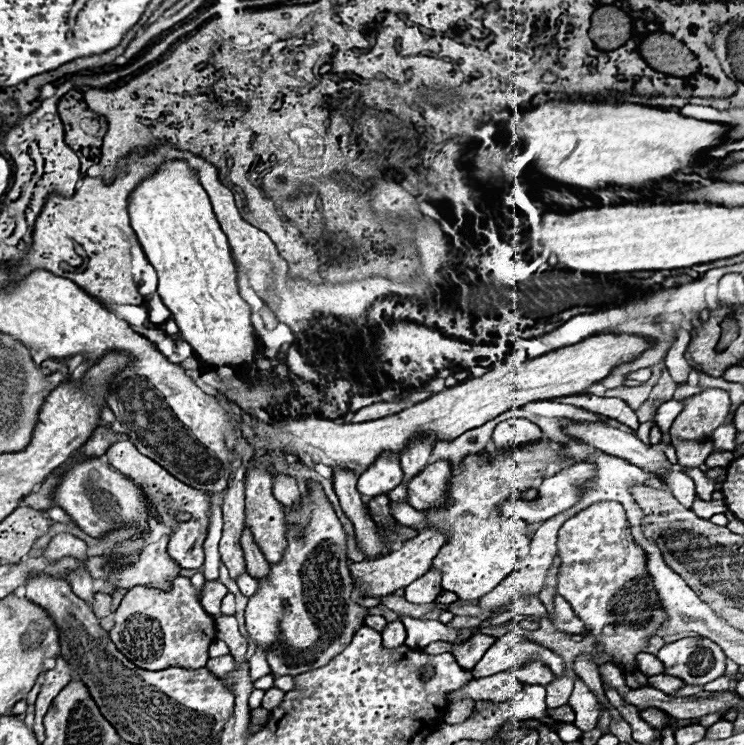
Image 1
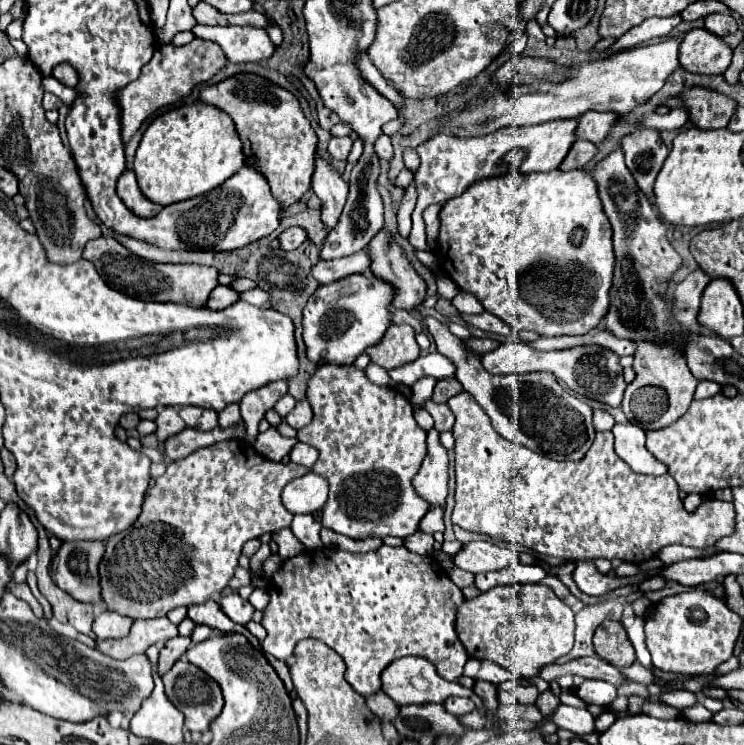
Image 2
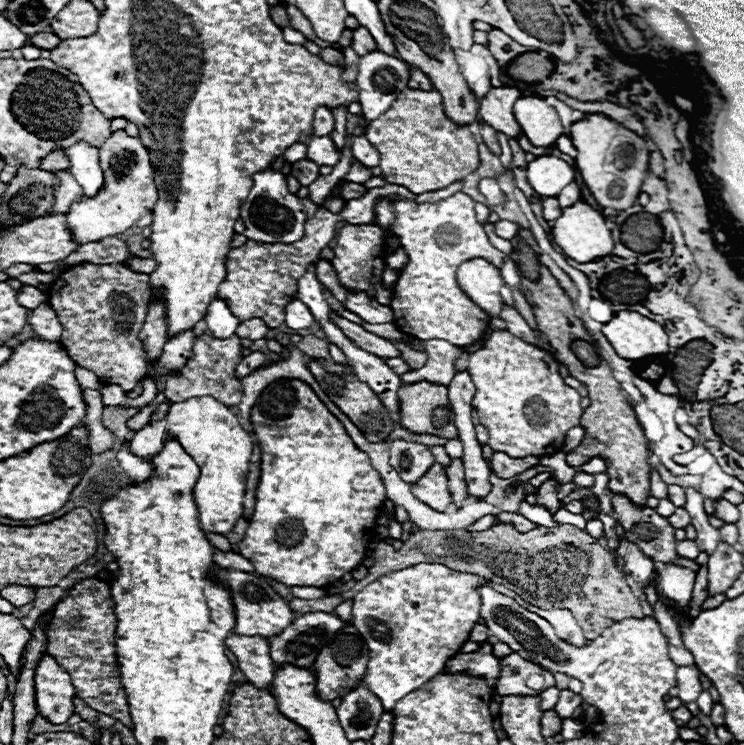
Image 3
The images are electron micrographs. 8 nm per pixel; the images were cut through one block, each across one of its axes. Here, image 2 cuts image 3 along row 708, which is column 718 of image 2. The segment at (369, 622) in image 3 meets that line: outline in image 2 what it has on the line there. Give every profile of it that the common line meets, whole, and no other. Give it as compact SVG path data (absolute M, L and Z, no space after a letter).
M700 380L698 386L696 386L696 394L694 398L696 400L702 400L702 398L710 398L710 396L716 396L720 394L722 388L716 384L716 382L710 382L710 380Z

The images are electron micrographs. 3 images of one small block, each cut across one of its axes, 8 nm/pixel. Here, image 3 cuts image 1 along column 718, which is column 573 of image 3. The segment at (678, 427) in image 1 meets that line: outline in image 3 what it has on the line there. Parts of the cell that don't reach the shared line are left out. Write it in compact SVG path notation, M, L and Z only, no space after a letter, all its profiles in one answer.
M494 330L490 338L486 340L484 348L478 352L478 360L472 360L472 354L462 354L456 362L458 370L470 370L472 382L476 386L476 396L472 400L472 406L478 414L478 420L482 426L488 430L488 446L494 452L504 452L510 454L512 458L526 458L526 456L548 456L558 452L564 446L566 432L580 424L582 416L582 406L580 406L580 394L564 384L564 378L560 376L558 370L558 360L534 346L524 342L522 338L510 334L508 330Z

